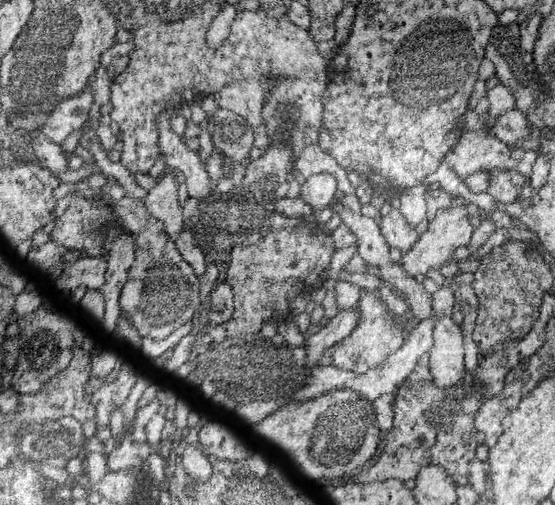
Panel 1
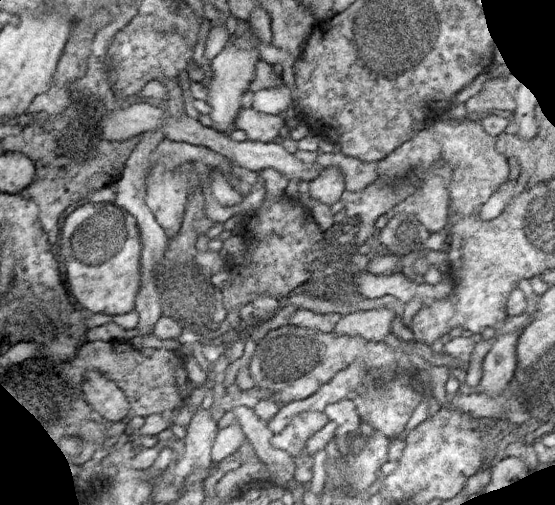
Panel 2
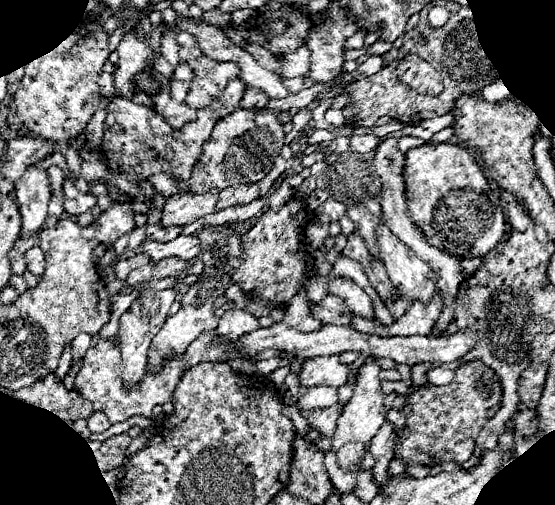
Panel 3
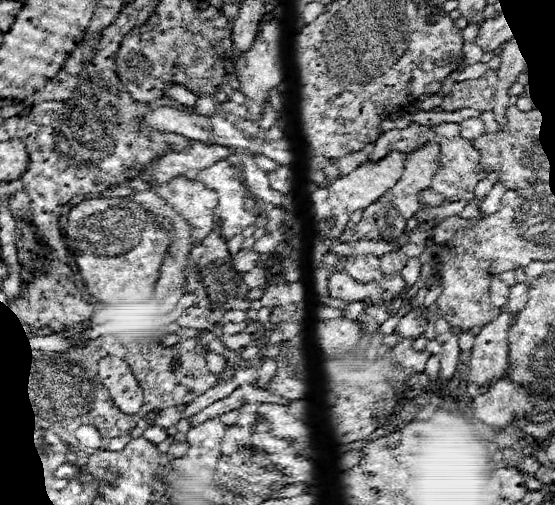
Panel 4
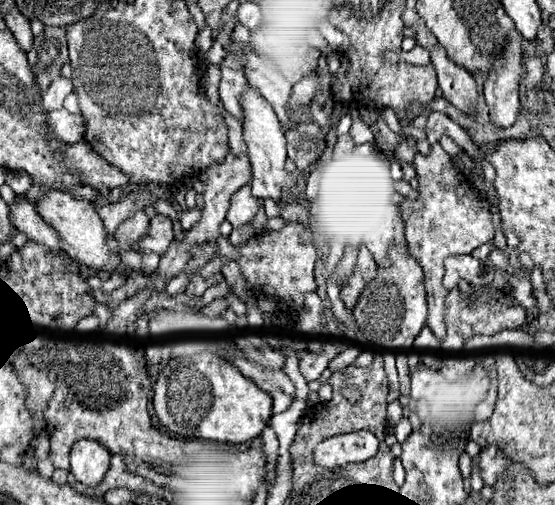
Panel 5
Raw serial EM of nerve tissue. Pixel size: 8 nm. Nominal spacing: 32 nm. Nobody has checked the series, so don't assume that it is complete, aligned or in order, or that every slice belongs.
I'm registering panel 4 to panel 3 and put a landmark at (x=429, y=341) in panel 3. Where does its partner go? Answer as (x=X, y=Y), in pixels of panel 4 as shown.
(x=189, y=133)

